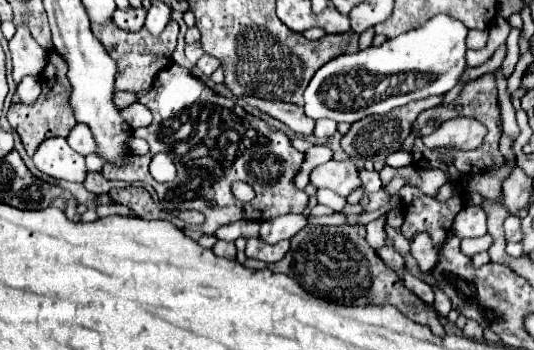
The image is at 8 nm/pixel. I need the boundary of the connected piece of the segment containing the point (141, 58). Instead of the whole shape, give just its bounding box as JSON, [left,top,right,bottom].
[93,20,179,94]

